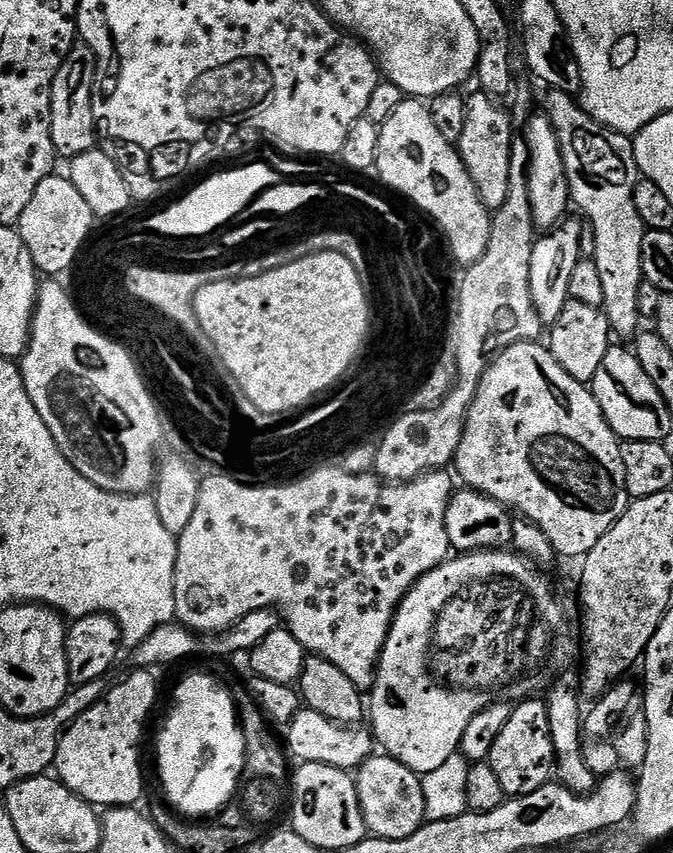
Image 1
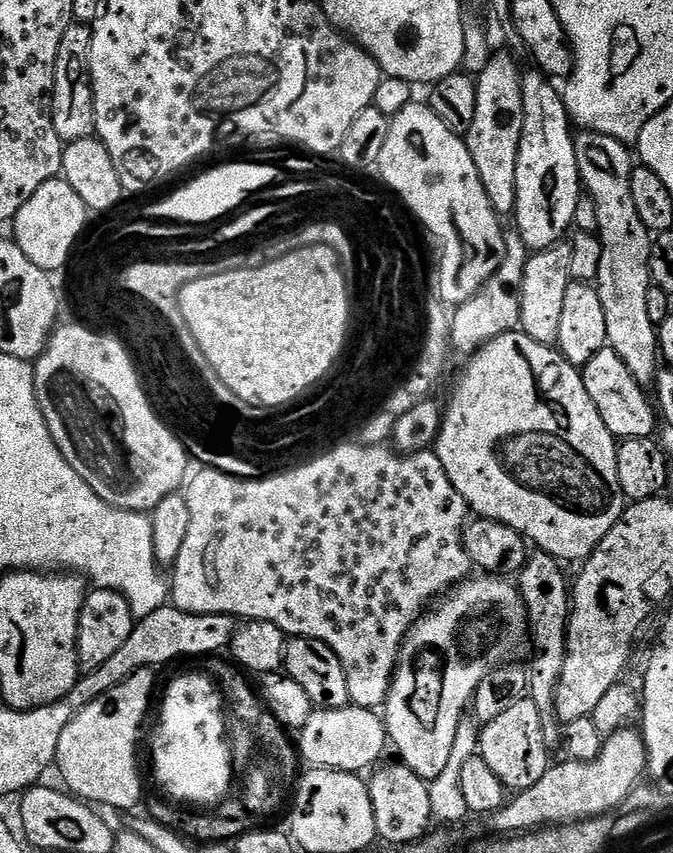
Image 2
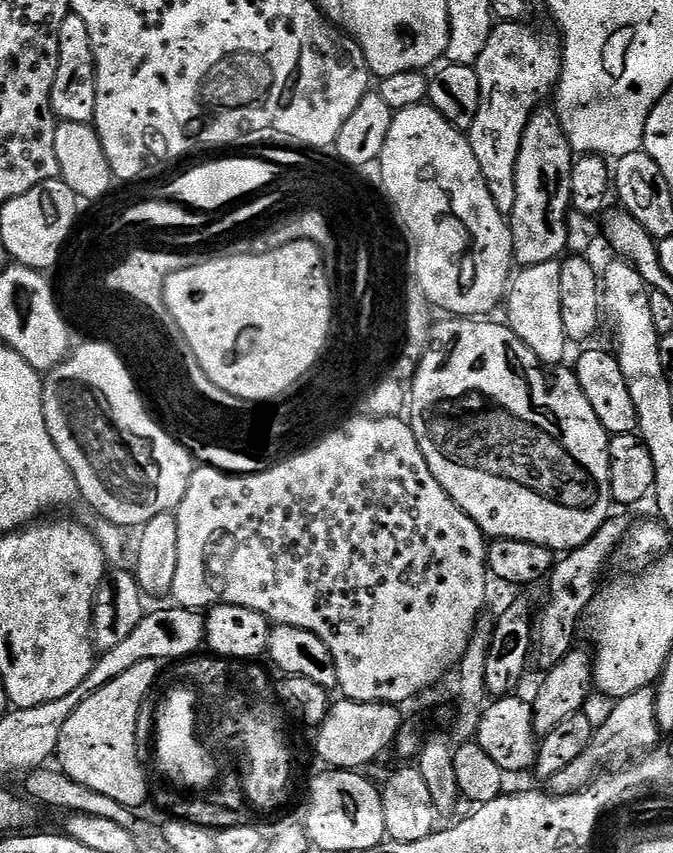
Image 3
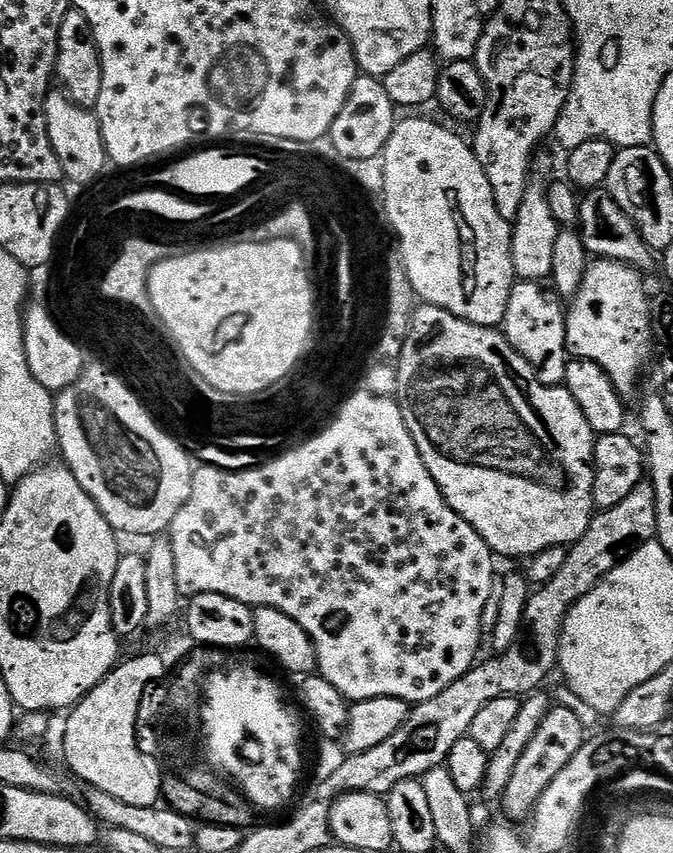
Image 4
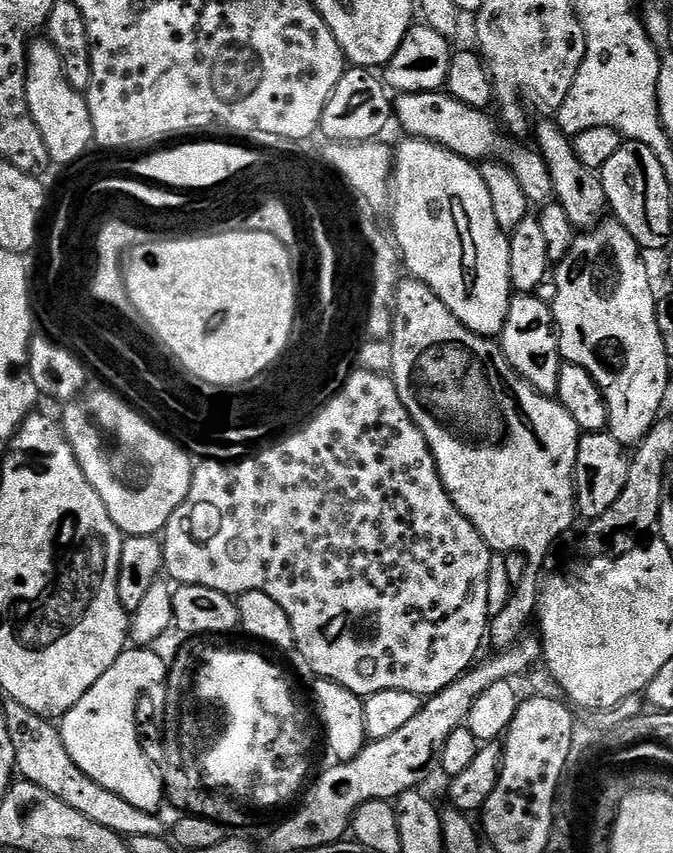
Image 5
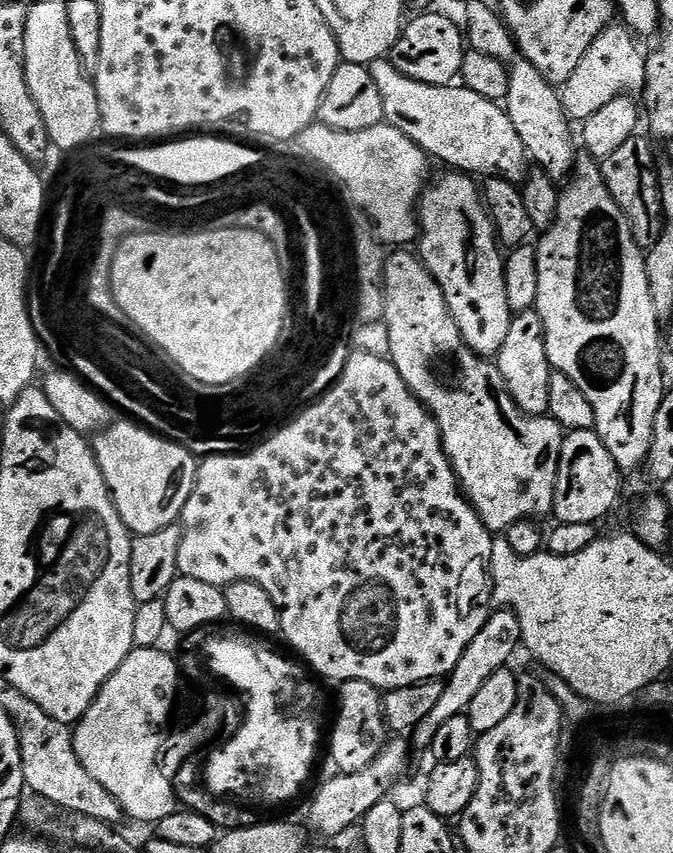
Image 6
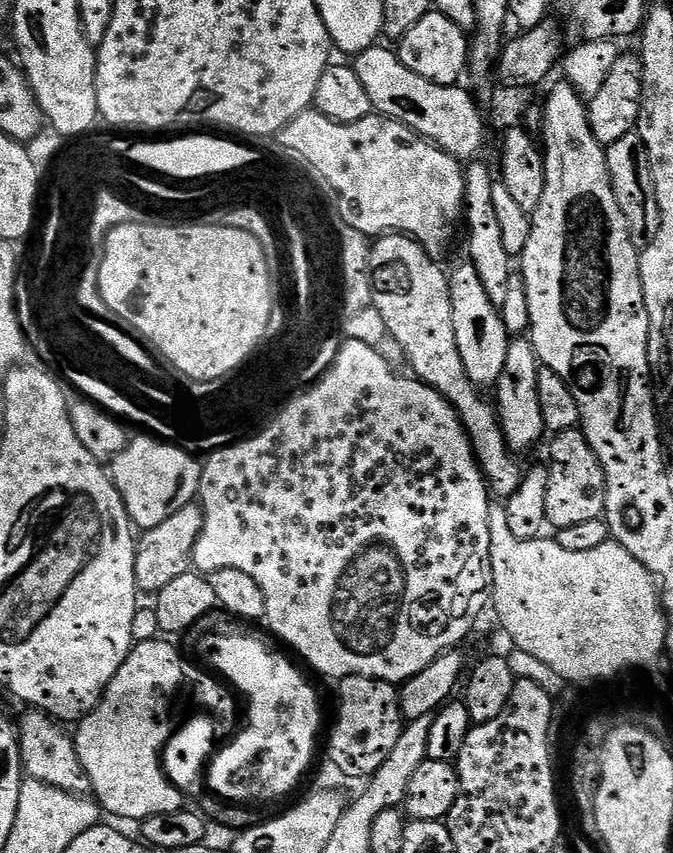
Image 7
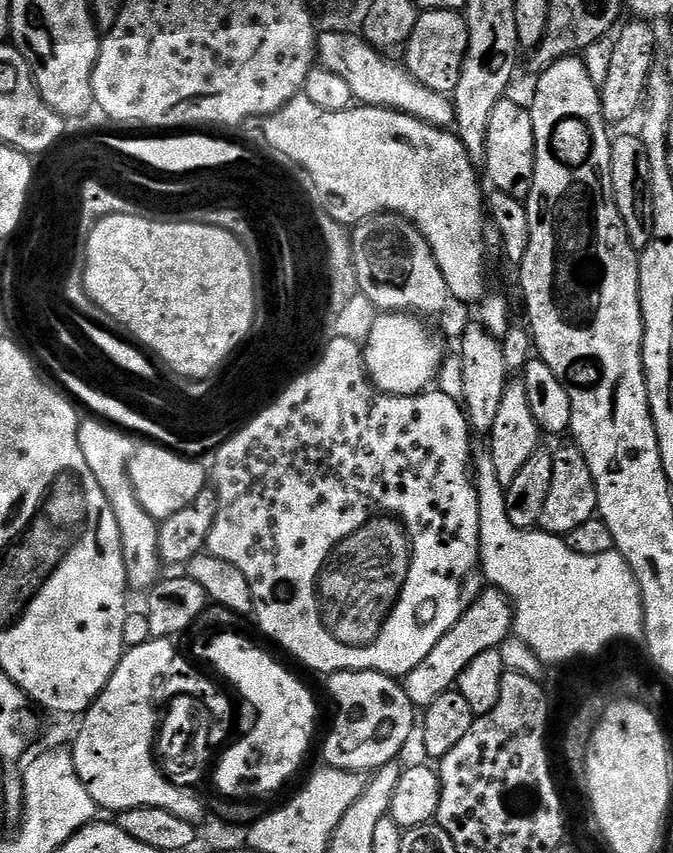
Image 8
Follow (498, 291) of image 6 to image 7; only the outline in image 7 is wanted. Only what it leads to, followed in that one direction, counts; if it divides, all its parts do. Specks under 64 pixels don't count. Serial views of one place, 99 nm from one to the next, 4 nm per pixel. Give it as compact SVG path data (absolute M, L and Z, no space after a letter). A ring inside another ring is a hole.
M464 262L456 269L451 269L448 285L452 299L454 338L458 354L462 358L462 366L473 384L484 390L491 389L498 382L502 368L506 366L506 350L510 343L501 309L496 307L486 294L486 289L471 262Z

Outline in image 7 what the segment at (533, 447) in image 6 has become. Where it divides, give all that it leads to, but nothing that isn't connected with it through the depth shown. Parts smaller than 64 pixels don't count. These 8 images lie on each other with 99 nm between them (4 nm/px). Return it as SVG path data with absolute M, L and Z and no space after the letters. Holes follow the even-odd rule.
M385 234L371 245L368 254L368 270L372 273L372 303L382 314L382 319L388 327L388 336L396 339L398 347L404 351L408 359L411 375L421 380L436 392L441 392L452 404L452 409L460 415L464 429L468 431L468 438L472 442L472 449L476 452L476 461L480 464L485 480L490 485L493 497L507 498L518 490L522 479L520 464L517 457L508 448L504 440L504 432L500 429L498 413L491 399L484 400L485 393L466 374L462 366L462 358L458 354L458 346L454 338L454 322L452 321L452 299L450 298L450 276L447 271L436 265L437 261L417 240L410 236L399 234Z

